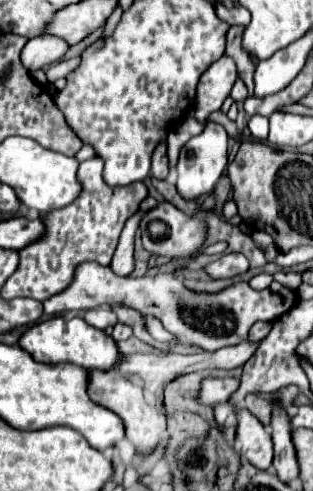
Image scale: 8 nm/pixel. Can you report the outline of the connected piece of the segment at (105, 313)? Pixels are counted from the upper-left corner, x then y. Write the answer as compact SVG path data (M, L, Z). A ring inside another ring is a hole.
M94 308L90 312L84 312L82 318L86 324L90 324L98 330L106 330L106 328L112 328L118 324L118 318L110 308Z

